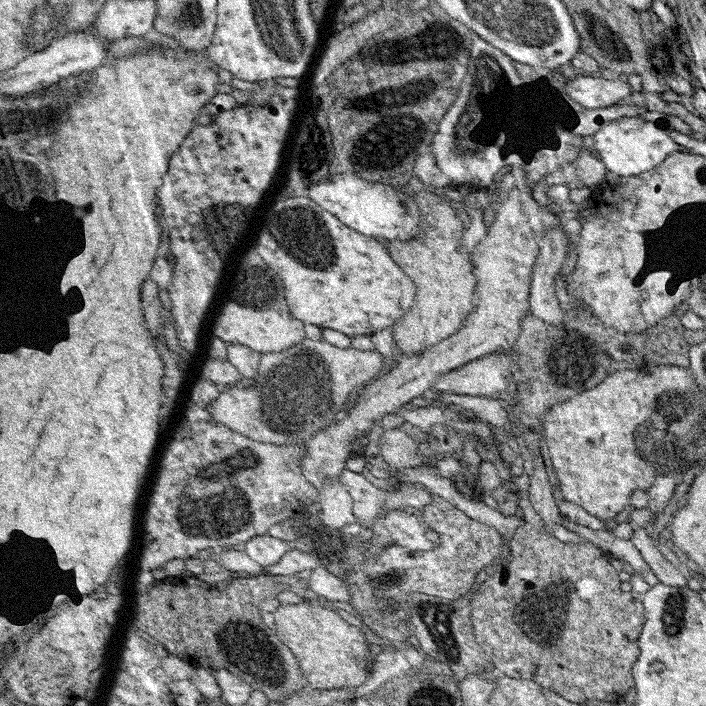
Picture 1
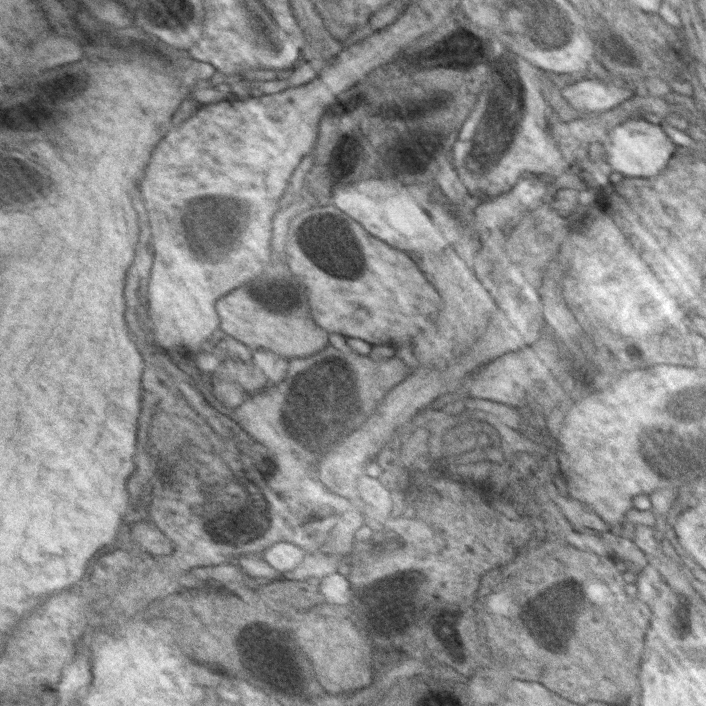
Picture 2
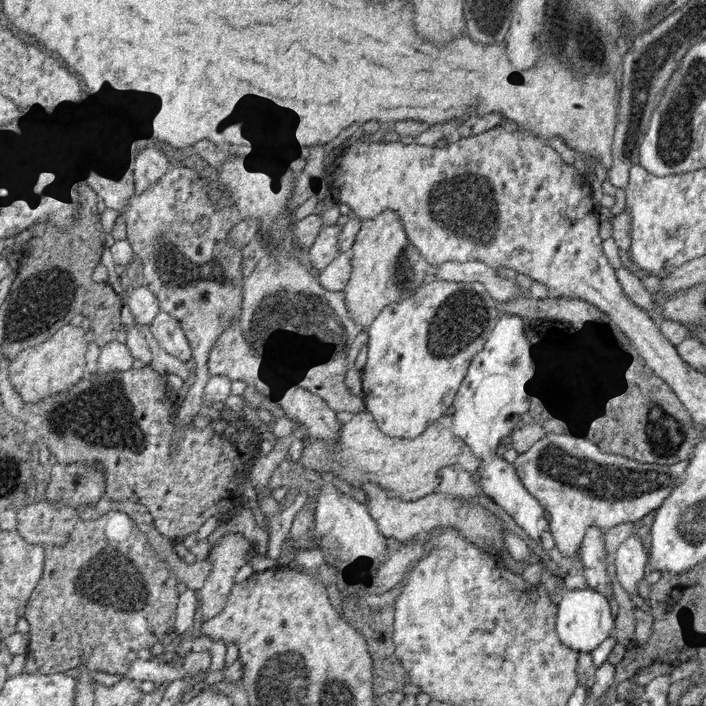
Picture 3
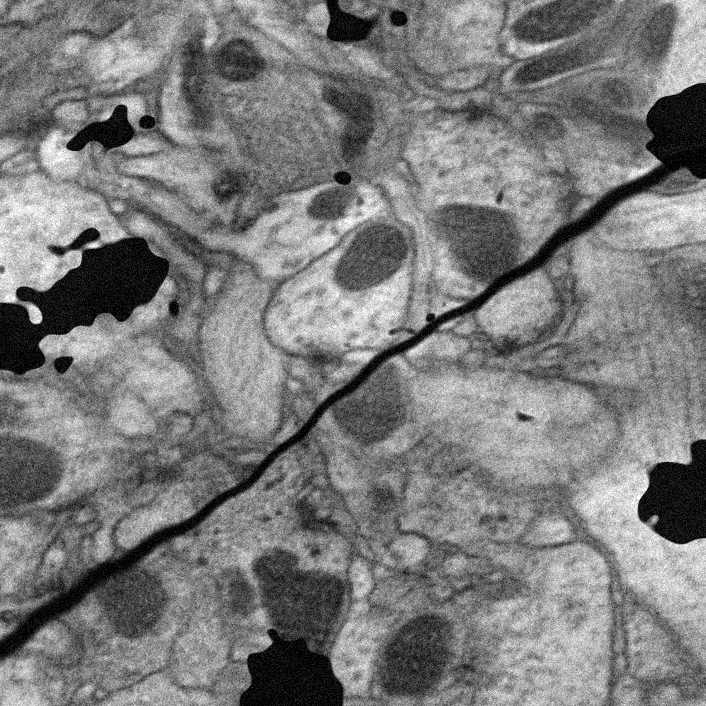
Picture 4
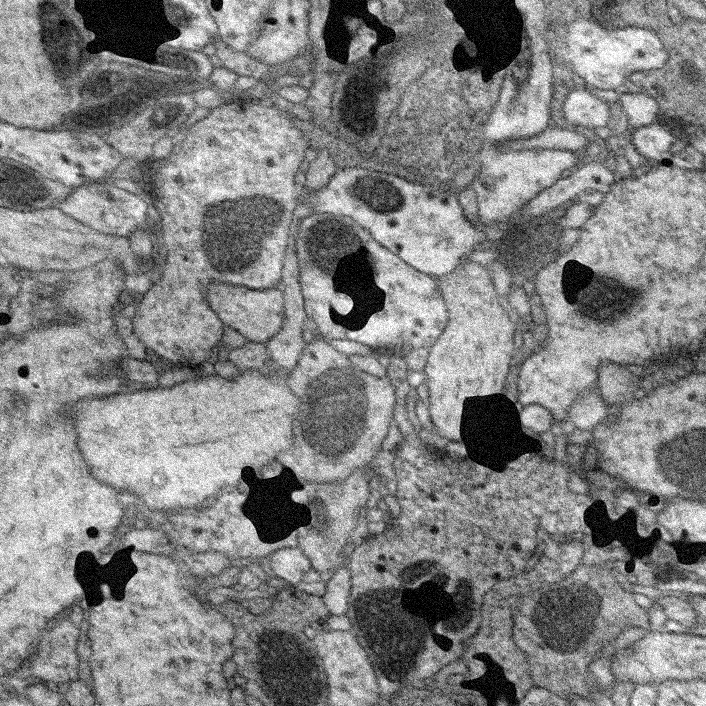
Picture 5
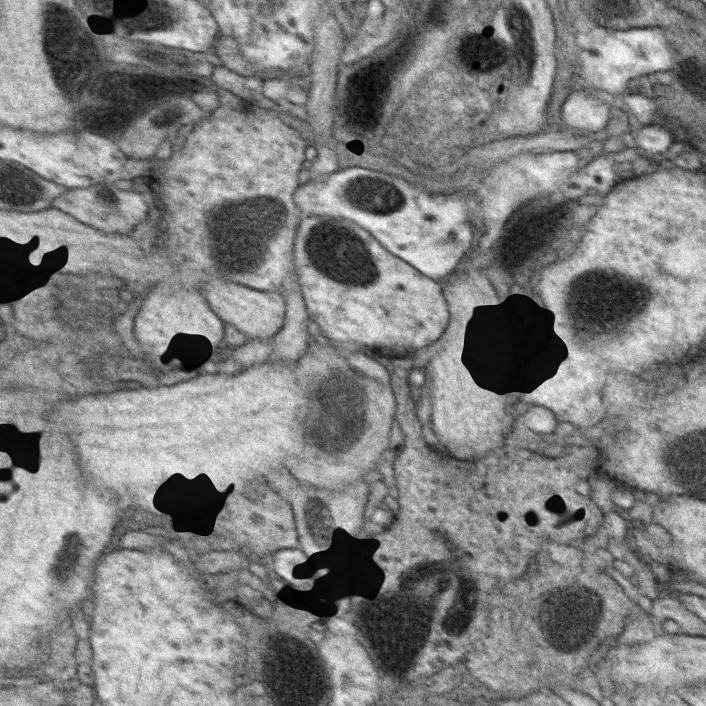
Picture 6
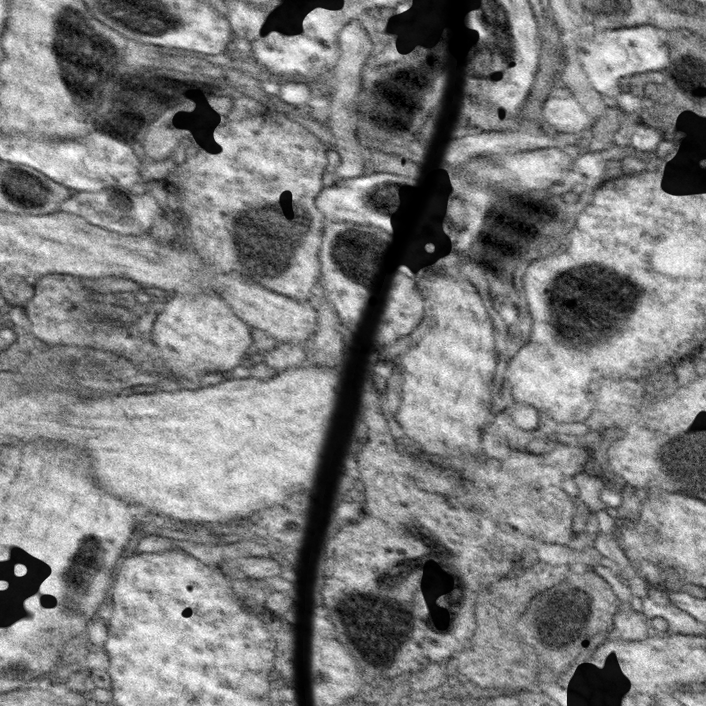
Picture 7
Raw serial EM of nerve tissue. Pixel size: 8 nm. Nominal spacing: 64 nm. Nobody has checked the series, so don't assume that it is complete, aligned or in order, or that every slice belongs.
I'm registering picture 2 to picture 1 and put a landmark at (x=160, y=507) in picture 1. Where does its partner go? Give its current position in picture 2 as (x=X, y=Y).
(x=183, y=514)

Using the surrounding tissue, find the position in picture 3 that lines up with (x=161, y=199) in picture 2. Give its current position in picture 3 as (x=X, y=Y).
(x=488, y=147)

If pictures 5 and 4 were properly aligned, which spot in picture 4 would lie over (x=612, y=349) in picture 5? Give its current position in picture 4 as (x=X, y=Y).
(x=100, y=359)

